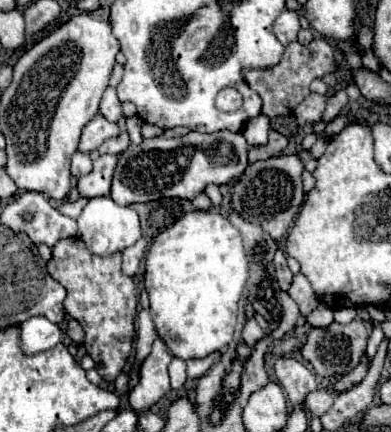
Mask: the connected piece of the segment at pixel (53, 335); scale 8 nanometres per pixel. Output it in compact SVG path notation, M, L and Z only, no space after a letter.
M30 317L20 323L20 347L26 355L36 355L40 351L52 349L60 341L62 329L50 323L46 317Z

